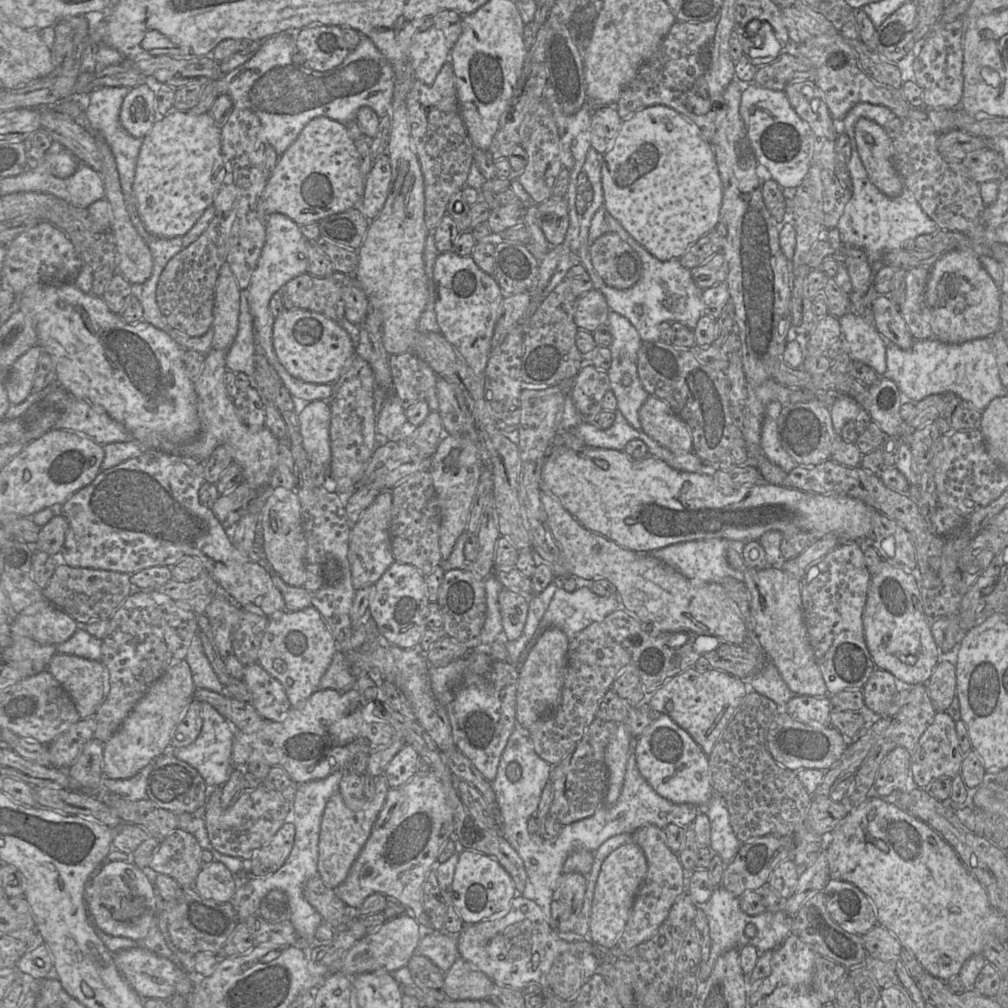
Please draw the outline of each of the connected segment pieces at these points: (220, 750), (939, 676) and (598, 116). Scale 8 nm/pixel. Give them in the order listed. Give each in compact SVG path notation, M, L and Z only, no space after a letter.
M201 702L201 717L203 724L196 740L188 746L172 749L172 754L195 768L210 789L222 787L232 772L232 748L236 730L207 702Z
M941 658L926 683L926 689L936 712L945 712L956 695L956 667Z
M604 106L592 111L590 143L598 153L605 154L622 125L615 106Z

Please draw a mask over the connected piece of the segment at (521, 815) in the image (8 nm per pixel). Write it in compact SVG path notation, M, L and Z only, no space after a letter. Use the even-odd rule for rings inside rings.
M516 725L502 753L497 776L491 785L501 815L501 834L517 852L518 847L522 849L527 845L523 843L524 839L533 839L535 835L528 830L528 820L537 812L543 789L550 781L552 767L536 753L528 730ZM512 762L517 762L522 770L521 778L517 782L510 781L506 775L506 768Z

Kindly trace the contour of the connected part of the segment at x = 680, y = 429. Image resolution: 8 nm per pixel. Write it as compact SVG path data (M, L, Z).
M649 395L639 409L641 430L673 453L693 452L687 424L662 399Z

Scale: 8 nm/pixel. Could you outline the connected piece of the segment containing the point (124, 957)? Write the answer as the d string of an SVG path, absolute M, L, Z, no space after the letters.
M142 948L114 953L114 960L122 976L143 999L170 1001L178 981L188 976L169 959Z

